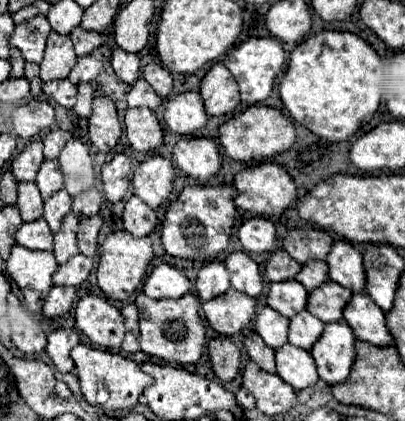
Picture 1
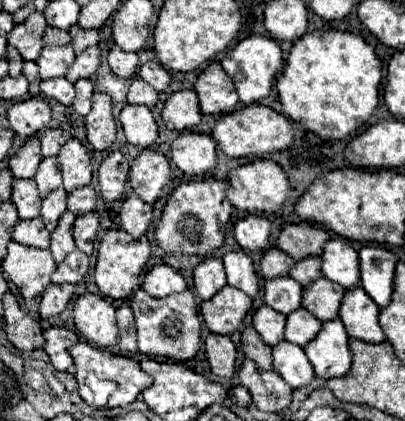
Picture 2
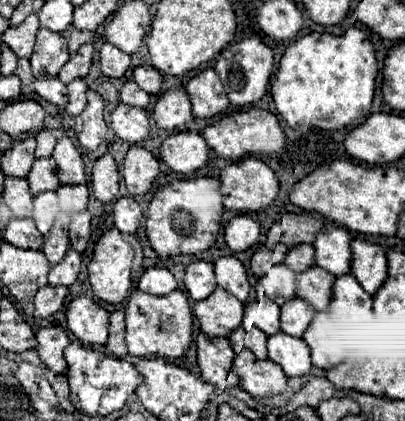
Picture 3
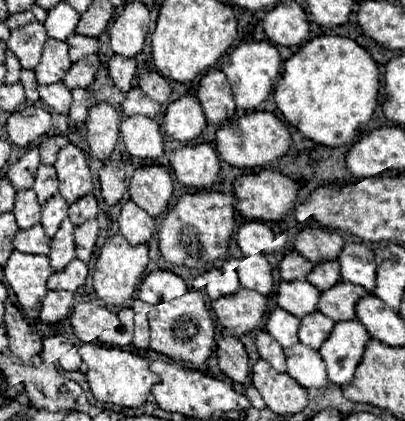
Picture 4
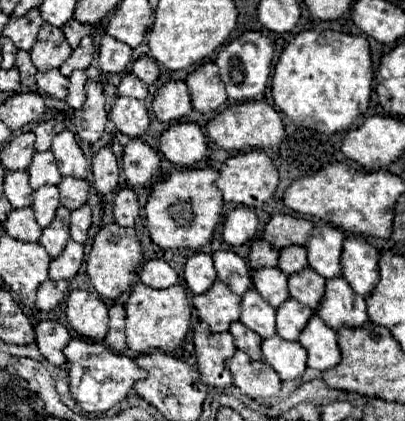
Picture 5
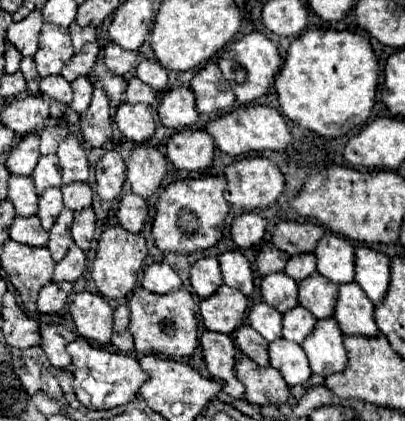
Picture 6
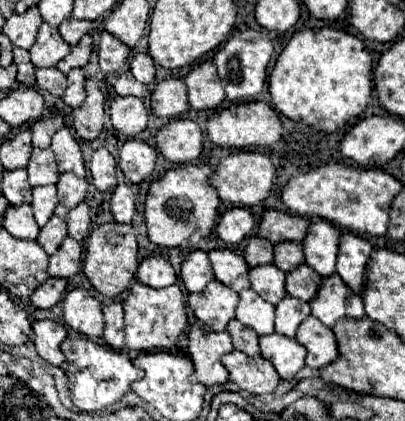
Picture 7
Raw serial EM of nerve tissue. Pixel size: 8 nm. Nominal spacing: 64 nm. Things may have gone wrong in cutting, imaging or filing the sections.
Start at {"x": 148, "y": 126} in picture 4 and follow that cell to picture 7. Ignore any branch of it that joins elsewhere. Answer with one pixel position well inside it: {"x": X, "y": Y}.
{"x": 129, "y": 116}

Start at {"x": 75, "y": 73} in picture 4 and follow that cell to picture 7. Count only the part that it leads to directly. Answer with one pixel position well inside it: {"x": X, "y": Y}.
{"x": 79, "y": 55}

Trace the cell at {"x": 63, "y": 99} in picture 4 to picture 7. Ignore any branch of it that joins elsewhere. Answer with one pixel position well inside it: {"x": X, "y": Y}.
{"x": 52, "y": 80}

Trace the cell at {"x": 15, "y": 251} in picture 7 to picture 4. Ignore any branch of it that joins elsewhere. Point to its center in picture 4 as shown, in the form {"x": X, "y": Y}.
{"x": 27, "y": 275}

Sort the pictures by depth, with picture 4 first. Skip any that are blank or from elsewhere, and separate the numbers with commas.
4, 1, 2, 6, 3, 5, 7

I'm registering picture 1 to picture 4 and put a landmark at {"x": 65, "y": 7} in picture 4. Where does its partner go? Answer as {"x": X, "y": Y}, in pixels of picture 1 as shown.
{"x": 71, "y": 3}

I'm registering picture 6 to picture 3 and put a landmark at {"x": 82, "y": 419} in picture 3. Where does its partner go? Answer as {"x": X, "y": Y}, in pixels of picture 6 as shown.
{"x": 84, "y": 414}

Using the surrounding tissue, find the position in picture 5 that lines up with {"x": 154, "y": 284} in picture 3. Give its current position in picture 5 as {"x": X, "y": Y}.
{"x": 156, "y": 279}

